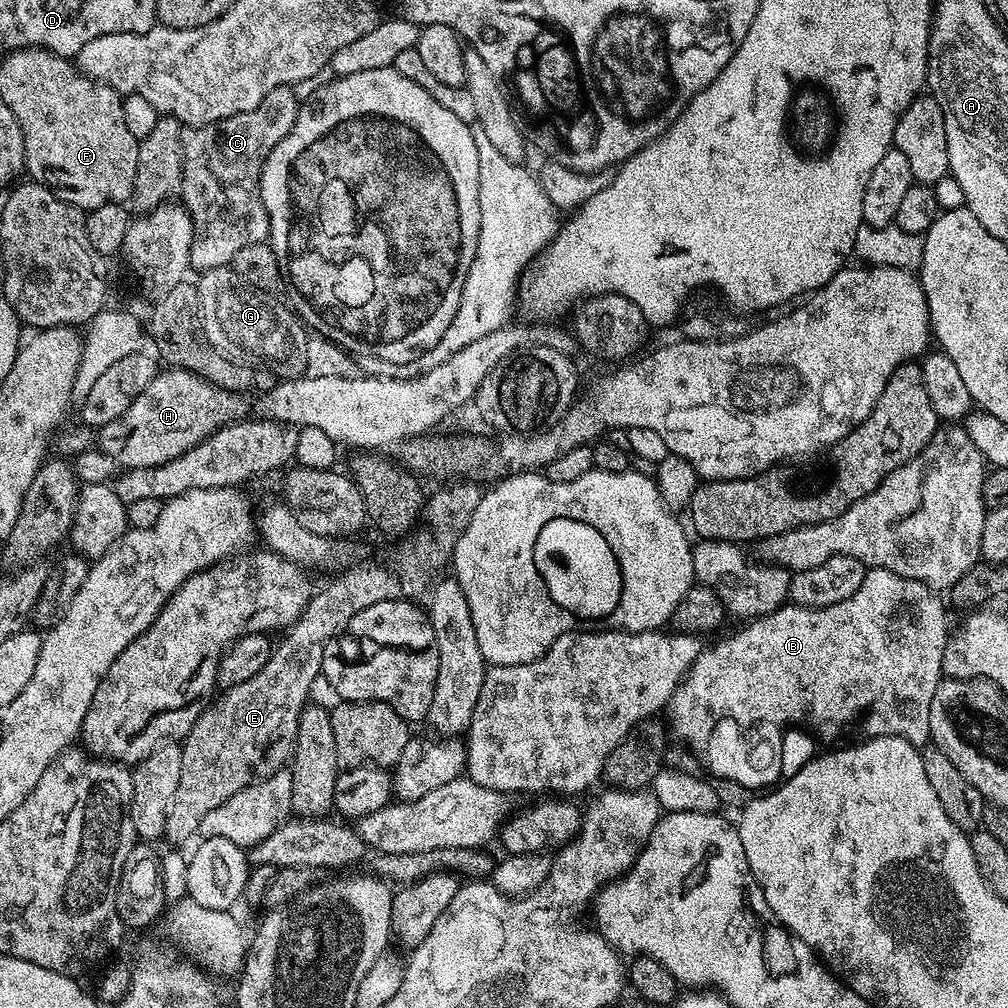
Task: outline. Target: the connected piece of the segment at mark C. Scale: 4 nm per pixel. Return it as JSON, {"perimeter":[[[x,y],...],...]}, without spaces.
{"perimeter":[[[292,85],[274,86],[254,106],[254,110],[222,118],[218,122],[203,124],[200,128],[188,128],[181,138],[184,168],[181,170],[179,199],[193,222],[193,244],[190,250],[191,267],[196,270],[223,268],[231,265],[234,254],[245,246],[265,243],[268,235],[268,215],[260,193],[260,179],[270,150],[278,146],[297,122],[301,103],[297,100]]]}

